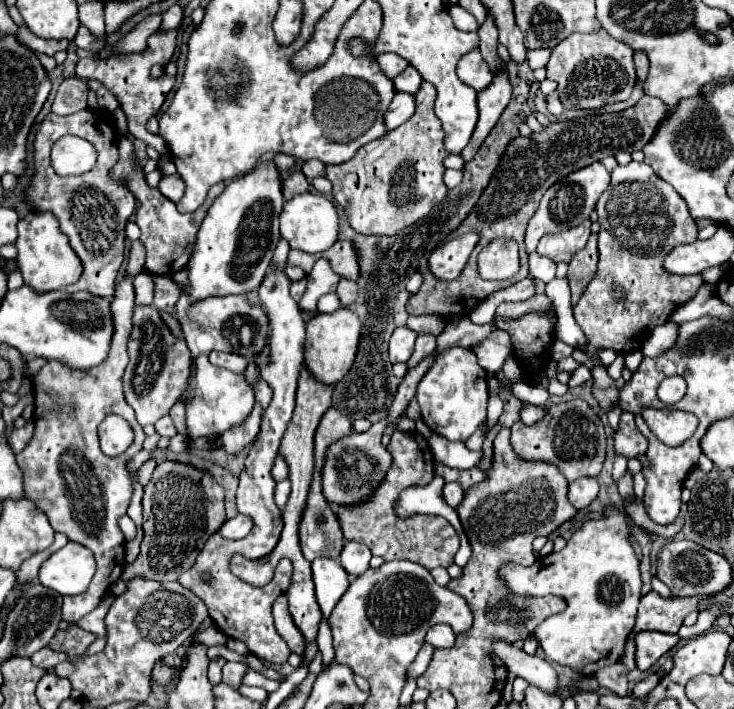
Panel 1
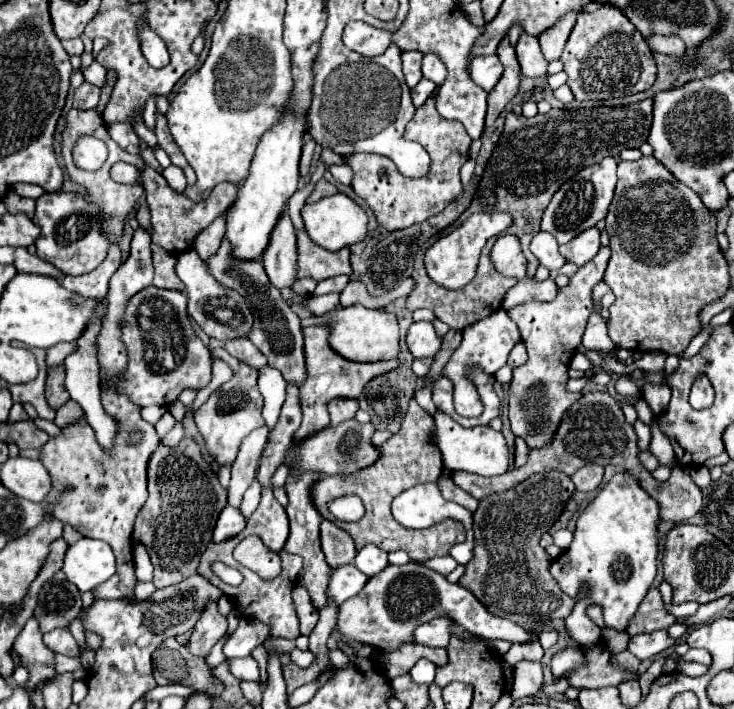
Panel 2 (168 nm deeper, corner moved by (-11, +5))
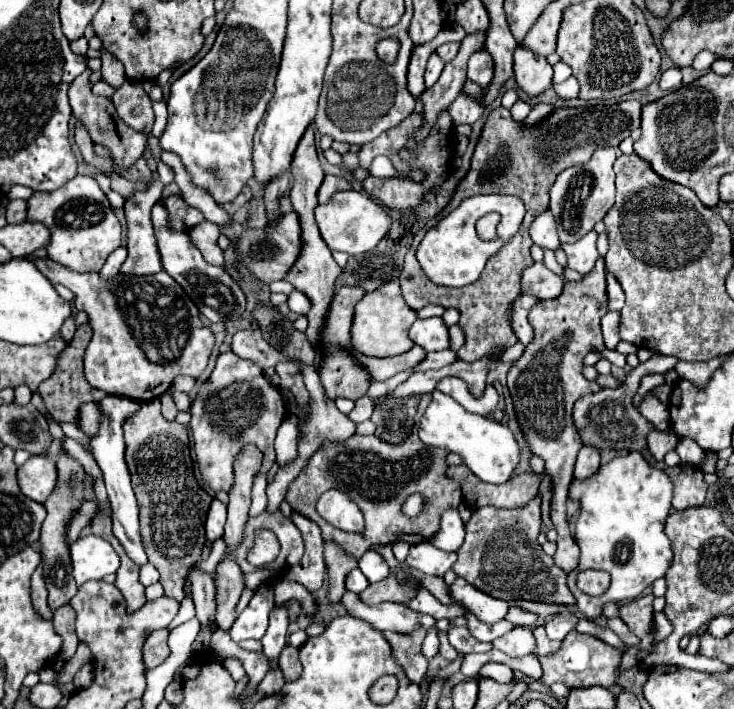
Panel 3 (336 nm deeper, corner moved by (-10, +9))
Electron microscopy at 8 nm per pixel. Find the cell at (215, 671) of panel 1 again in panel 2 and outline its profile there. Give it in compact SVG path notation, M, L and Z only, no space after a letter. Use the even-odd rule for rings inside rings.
M239 620L239 628L225 642L223 654L225 658L247 658L251 650L267 638L267 628L263 628L263 624L255 624L255 620Z

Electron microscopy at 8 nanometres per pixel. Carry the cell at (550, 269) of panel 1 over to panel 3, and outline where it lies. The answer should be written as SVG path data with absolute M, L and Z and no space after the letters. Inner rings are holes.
M544 210L534 218L534 222L530 224L530 238L540 248L550 248L550 250L560 248L558 234L556 234L556 220L550 210Z

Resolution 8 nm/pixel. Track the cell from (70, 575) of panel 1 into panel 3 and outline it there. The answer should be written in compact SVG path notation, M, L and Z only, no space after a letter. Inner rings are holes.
M82 536L70 546L74 580L76 584L84 584L88 580L102 580L108 574L114 574L120 566L120 558L100 536Z

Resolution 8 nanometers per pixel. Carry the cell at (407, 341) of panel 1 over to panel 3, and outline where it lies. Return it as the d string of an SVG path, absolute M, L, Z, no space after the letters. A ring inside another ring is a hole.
M426 318L426 320L416 320L410 328L410 338L422 346L426 352L436 352L436 350L446 350L450 348L450 334L448 326L442 318Z

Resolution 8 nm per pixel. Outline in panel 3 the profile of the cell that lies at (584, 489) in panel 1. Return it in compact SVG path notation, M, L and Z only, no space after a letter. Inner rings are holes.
M582 446L578 452L578 460L576 460L576 468L574 468L574 476L584 478L590 476L598 470L600 466L600 452L594 446Z

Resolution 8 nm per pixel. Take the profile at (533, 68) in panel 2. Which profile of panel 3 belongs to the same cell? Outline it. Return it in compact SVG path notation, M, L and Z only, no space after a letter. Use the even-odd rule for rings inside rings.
M518 46L514 52L514 78L518 86L528 94L528 96L540 96L552 86L552 66L546 62L544 56L534 56L534 52Z

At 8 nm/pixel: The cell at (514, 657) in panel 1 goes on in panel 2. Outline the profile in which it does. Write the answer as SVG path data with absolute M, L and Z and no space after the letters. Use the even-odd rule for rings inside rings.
M419 562L387 566L379 574L371 576L357 596L345 600L339 606L335 628L349 644L367 644L381 652L393 652L403 644L415 644L415 628L431 622L437 616L447 616L469 630L473 636L485 640L507 640L511 644L531 642L531 634L519 624L491 616L469 590L459 584L451 584L445 576L431 568L425 568Z

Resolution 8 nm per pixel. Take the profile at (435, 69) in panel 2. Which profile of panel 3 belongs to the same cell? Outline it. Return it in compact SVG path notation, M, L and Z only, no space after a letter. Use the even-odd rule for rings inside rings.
M448 42L448 44L442 44L438 48L438 54L442 56L444 62L450 62L458 54L458 48L460 48L460 42Z

